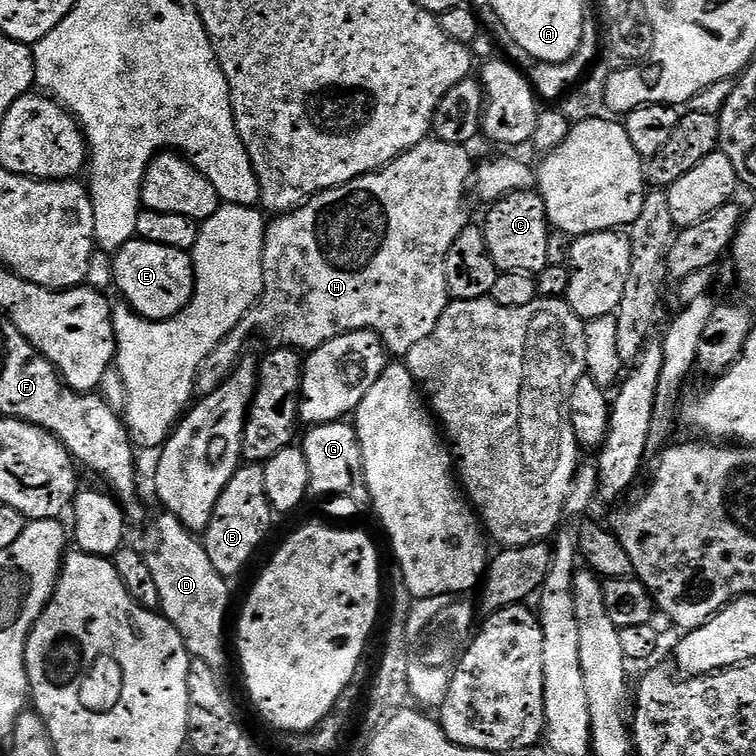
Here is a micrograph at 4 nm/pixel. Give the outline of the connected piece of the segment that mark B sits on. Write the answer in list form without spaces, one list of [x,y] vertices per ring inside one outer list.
[[[245,463],[226,482],[226,490],[214,506],[214,514],[202,533],[204,549],[214,562],[214,570],[226,578],[233,578],[252,560],[252,555],[260,548],[260,543],[272,528],[274,513],[266,498],[266,474],[258,464]]]

